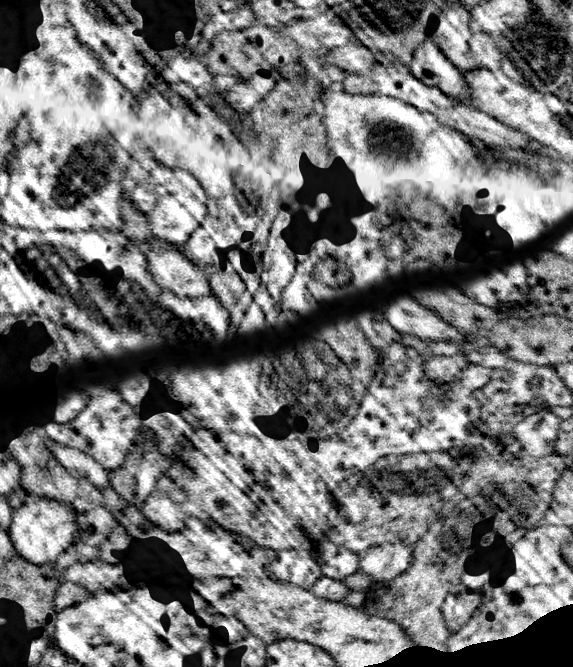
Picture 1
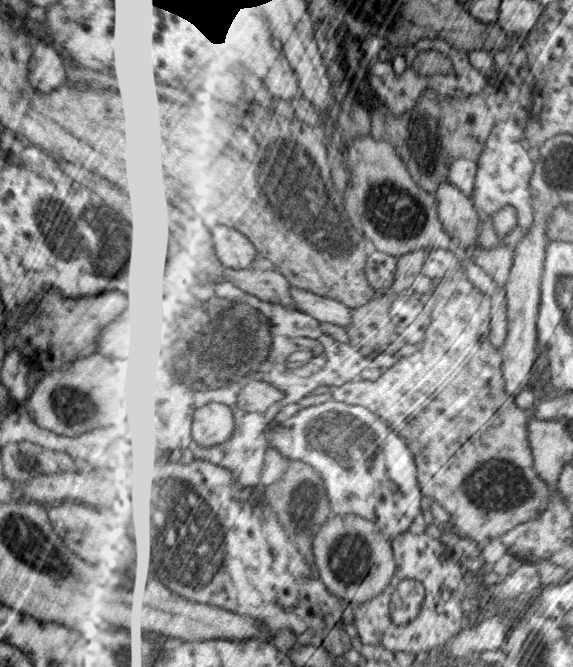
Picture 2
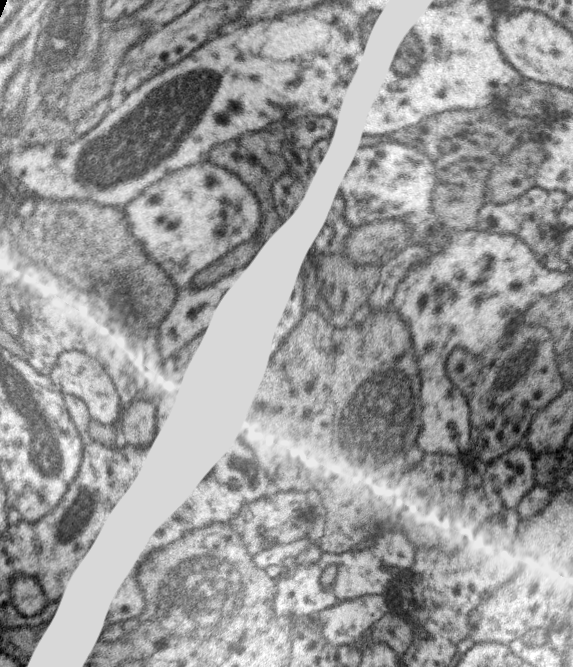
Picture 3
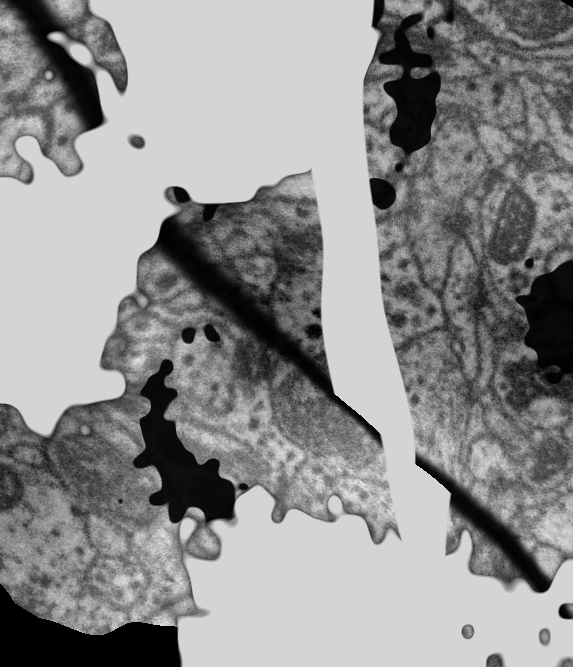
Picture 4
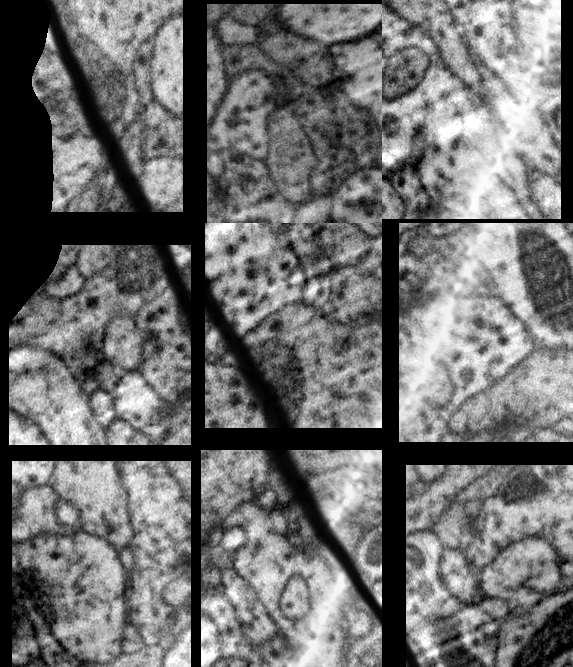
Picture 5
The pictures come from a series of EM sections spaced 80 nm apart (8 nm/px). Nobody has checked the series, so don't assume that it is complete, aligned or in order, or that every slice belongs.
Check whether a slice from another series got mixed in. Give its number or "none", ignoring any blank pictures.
2

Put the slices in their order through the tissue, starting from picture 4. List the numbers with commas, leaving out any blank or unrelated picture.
4, 1, 5, 3

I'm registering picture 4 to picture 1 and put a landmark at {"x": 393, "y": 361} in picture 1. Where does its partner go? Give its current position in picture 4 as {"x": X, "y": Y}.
{"x": 253, "y": 350}

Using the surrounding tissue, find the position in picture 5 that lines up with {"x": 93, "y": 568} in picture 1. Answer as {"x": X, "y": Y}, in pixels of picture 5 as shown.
{"x": 154, "y": 614}

